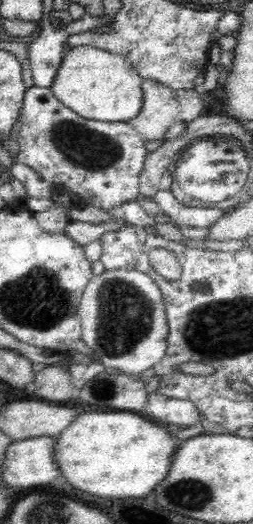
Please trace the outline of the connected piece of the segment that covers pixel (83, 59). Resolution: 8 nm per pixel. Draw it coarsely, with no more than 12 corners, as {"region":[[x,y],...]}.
{"region":[[79,46],[50,90],[84,119],[130,123],[141,77],[125,56]]}

